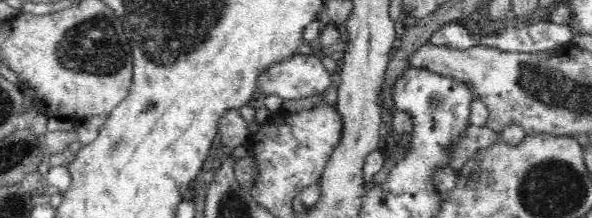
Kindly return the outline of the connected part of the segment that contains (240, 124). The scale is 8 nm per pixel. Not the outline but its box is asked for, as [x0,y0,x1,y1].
[218,108,252,157]

